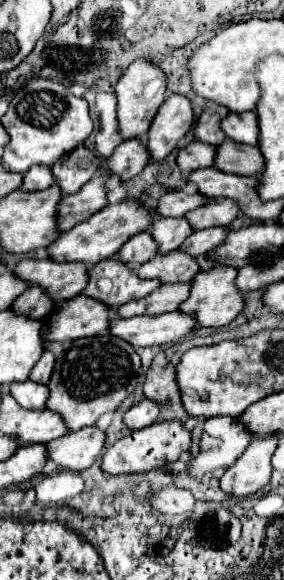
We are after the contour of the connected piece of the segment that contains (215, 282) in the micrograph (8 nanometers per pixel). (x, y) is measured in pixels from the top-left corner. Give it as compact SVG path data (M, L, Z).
M216 265L210 271L200 271L194 277L190 297L180 305L180 311L196 313L198 325L204 325L204 327L222 327L232 323L246 307L244 293L236 287L236 275L238 275L236 269L228 265Z

